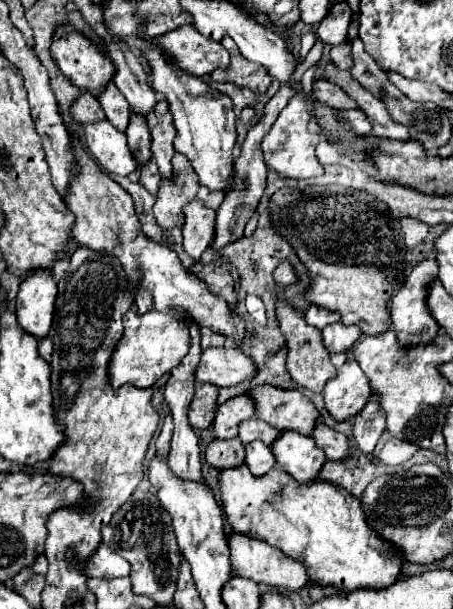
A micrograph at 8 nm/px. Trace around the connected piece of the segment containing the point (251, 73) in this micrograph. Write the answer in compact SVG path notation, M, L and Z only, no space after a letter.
M224 37L220 41L228 53L230 53L230 65L226 69L216 69L210 73L212 81L230 81L236 83L238 87L248 87L250 91L262 95L266 93L266 89L272 83L272 77L268 75L266 67L260 67L258 63L252 63L248 59L244 59L236 47L236 43L232 43L230 37Z

